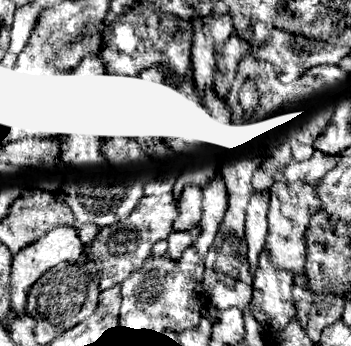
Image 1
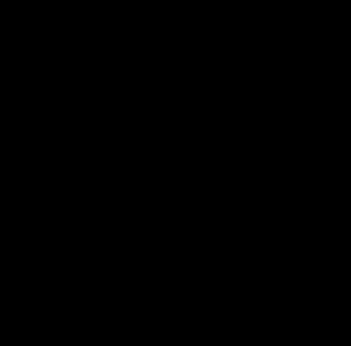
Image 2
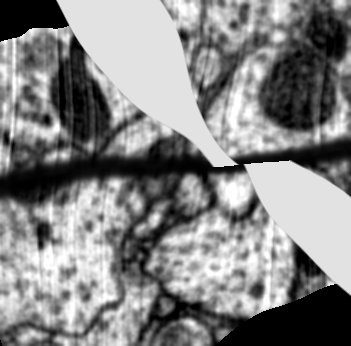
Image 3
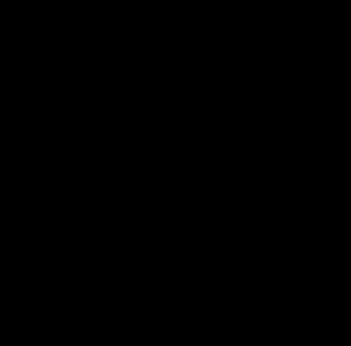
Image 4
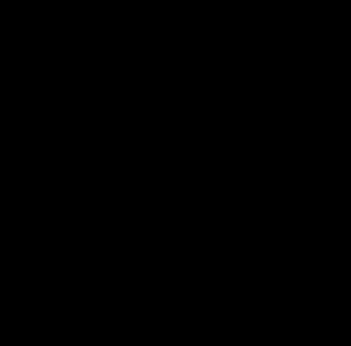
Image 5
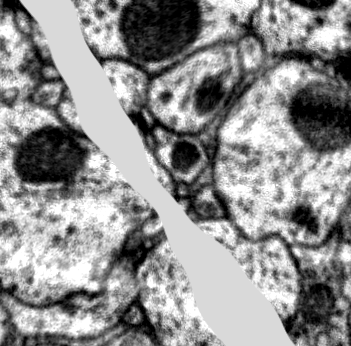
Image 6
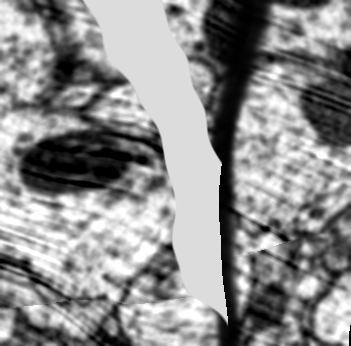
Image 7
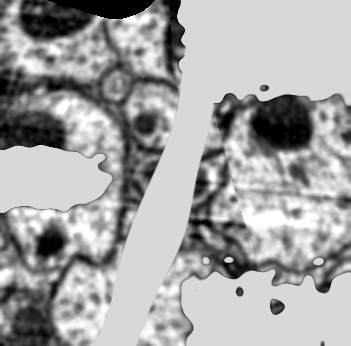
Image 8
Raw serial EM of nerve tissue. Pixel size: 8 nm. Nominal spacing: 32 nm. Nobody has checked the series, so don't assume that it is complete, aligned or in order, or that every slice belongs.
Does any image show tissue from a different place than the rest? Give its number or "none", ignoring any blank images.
1

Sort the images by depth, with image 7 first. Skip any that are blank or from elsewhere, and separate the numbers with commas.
7, 6, 8, 3

